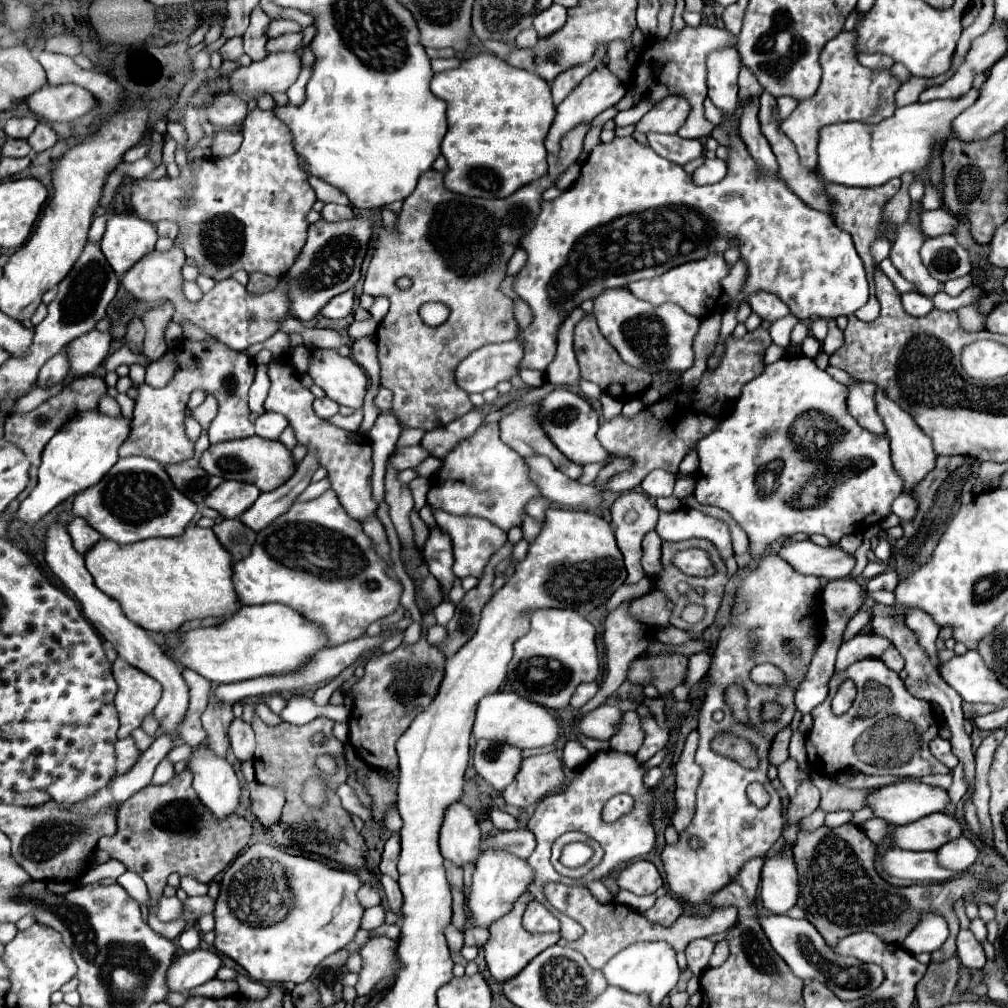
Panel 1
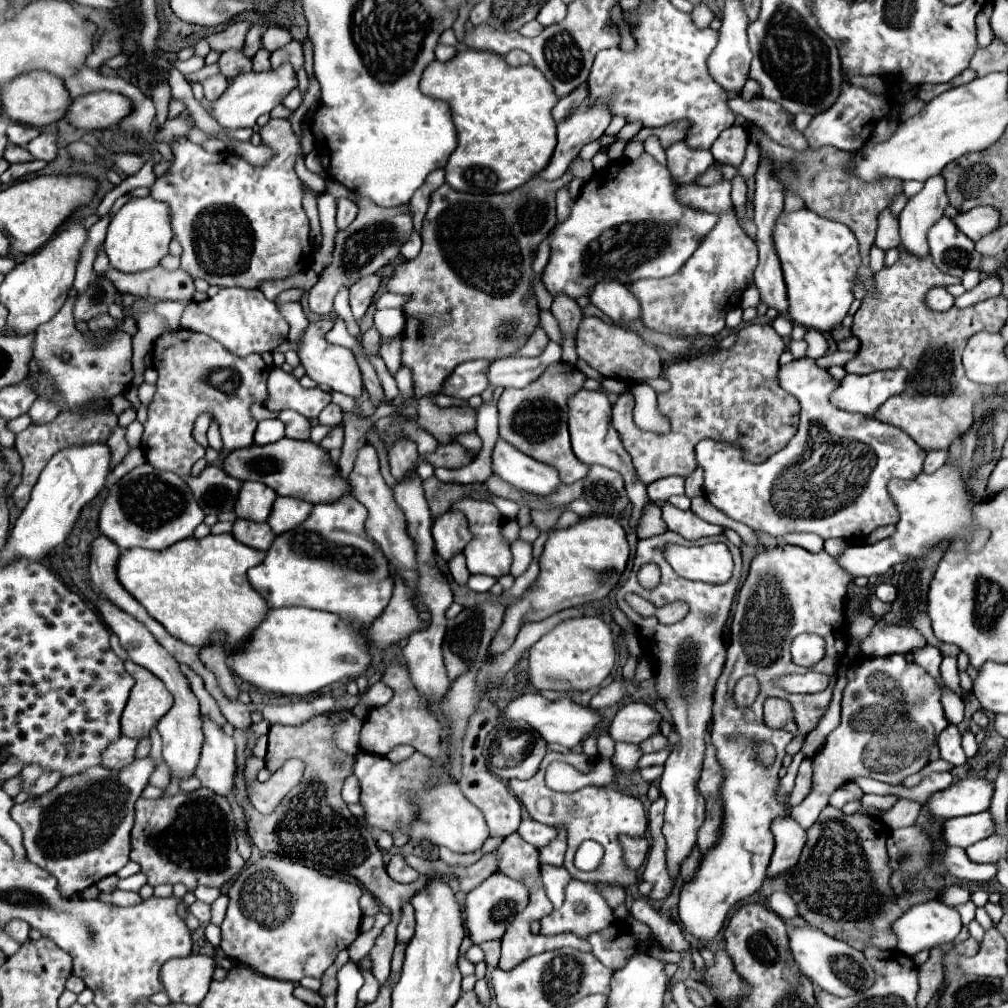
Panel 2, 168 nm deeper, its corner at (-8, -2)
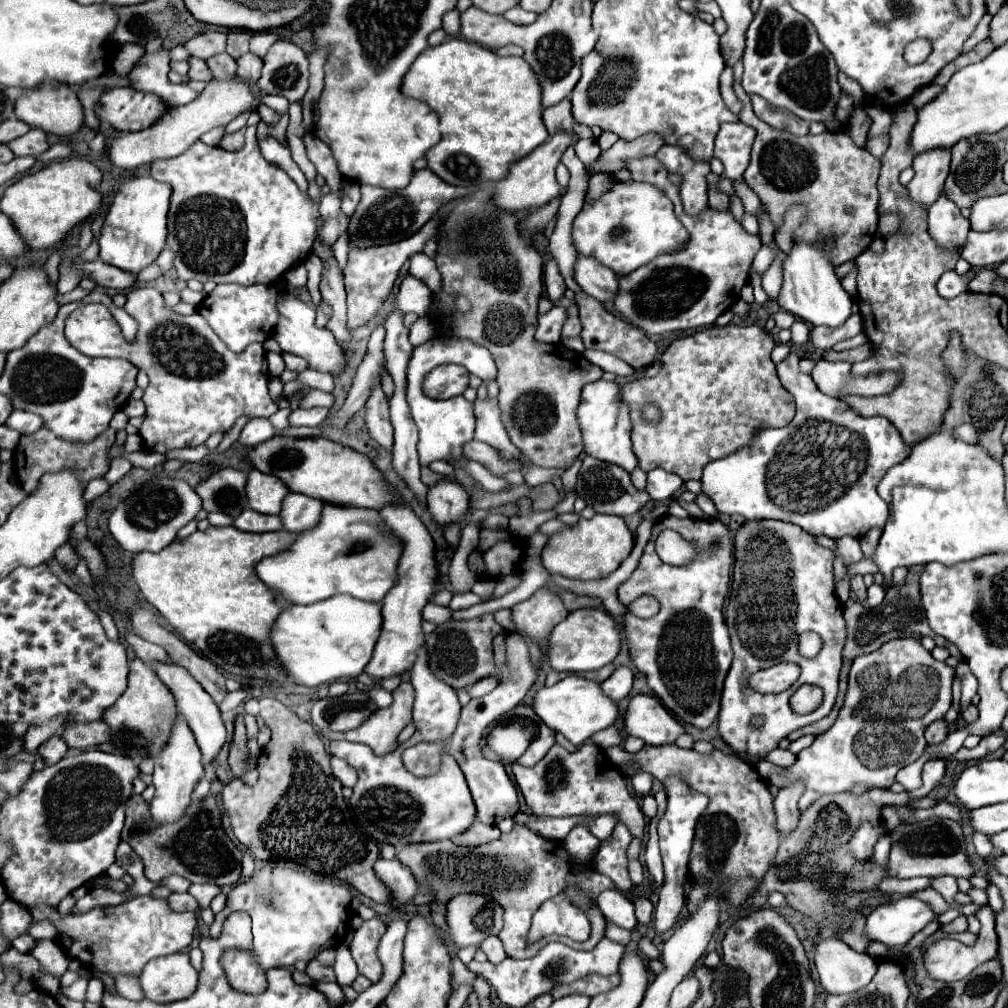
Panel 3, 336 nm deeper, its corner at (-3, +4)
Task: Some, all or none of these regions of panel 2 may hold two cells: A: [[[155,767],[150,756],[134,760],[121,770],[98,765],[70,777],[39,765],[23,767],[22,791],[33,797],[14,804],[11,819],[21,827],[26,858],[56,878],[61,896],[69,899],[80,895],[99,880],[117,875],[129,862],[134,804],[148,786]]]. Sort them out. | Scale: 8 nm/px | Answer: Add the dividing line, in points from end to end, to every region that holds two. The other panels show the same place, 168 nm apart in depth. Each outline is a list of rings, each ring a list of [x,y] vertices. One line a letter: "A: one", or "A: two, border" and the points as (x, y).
A: two, border (62, 777), (52, 788), (33, 797)

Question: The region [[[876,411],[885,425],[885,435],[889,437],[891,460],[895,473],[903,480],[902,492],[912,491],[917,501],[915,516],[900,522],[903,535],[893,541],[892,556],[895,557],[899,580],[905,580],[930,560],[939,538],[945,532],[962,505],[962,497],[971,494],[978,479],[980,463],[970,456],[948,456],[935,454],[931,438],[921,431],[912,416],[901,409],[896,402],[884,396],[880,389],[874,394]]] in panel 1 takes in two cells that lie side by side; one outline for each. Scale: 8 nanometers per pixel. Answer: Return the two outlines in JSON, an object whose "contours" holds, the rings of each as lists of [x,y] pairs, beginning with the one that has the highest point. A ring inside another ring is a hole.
{"contours":[[[[878,388],[874,394],[874,401],[876,411],[878,411],[885,425],[885,435],[889,437],[893,468],[895,473],[903,480],[902,492],[914,491],[915,486],[918,486],[925,479],[925,476],[931,472],[931,469],[936,464],[938,454],[934,452],[931,438],[921,431],[921,428],[919,428],[915,420],[912,420],[912,416],[909,413],[901,409],[889,397],[884,396],[884,393]]],[[[937,455],[935,467],[918,486],[915,486],[912,496],[917,501],[916,514],[911,520],[900,522],[904,533],[900,539],[892,542],[892,556],[897,564],[895,571],[900,581],[907,579],[912,572],[930,560],[939,538],[950,520],[957,515],[962,505],[962,497],[971,494],[978,479],[979,467],[980,463],[974,460],[974,457]]]]}

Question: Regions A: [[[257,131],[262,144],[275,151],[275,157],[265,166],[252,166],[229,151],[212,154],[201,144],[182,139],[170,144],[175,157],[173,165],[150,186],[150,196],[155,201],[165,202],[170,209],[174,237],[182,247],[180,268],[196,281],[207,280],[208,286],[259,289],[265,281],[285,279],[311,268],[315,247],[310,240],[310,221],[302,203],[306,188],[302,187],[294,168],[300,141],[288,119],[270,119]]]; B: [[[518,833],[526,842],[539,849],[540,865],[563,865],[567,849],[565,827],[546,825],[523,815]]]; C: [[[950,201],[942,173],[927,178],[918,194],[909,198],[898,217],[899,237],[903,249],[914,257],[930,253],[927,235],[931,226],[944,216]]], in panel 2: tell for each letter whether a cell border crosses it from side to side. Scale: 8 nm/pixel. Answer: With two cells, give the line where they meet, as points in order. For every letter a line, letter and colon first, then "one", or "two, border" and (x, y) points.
A: one
B: two, border (558, 826), (557, 835), (539, 849)
C: one

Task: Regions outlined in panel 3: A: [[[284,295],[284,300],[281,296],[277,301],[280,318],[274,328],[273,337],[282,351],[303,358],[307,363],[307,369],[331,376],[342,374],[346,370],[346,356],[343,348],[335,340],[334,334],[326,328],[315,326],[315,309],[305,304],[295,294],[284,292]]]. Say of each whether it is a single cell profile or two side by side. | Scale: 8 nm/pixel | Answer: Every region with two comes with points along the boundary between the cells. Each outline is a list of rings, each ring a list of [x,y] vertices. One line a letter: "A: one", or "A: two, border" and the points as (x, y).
A: one

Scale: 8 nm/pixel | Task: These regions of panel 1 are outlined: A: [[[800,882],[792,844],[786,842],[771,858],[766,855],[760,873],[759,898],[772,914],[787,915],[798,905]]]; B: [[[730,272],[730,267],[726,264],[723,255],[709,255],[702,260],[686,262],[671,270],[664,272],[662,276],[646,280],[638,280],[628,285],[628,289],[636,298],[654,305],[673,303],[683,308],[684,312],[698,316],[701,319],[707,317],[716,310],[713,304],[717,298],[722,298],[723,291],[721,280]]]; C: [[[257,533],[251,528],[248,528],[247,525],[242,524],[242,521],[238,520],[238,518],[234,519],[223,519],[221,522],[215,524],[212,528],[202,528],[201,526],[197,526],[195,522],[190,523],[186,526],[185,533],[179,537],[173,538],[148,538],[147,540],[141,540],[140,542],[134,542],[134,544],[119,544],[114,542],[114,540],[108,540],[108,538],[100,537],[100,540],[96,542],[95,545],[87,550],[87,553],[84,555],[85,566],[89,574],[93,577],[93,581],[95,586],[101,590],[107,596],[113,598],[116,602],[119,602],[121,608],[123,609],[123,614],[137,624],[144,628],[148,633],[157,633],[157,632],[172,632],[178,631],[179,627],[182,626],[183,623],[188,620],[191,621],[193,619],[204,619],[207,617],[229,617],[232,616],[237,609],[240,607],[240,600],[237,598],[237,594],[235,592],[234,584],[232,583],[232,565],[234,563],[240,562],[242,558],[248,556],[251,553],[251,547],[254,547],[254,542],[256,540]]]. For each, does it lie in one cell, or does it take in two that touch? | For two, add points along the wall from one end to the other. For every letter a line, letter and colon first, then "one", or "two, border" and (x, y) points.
A: one
B: one
C: two, border (212, 528), (214, 536), (228, 552), (233, 563)

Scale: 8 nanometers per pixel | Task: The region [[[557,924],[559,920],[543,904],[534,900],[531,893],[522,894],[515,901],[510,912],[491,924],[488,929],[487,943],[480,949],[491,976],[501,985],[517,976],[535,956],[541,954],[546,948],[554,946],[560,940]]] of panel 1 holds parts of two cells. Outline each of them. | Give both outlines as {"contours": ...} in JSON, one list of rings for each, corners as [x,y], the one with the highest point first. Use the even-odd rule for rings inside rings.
{"contours":[[[[531,893],[522,894],[515,901],[514,907],[511,907],[510,912],[507,912],[501,919],[491,924],[491,927],[488,929],[487,943],[480,949],[483,952],[484,961],[486,961],[489,973],[501,985],[510,980],[510,978],[517,976],[535,956],[541,954],[546,948],[554,946],[560,940],[558,932],[532,934],[532,932],[527,932],[523,928],[522,916],[525,913],[525,909],[527,909],[527,904],[531,903],[531,900],[534,900]]],[[[531,900],[522,916],[522,925],[532,934],[545,934],[557,932],[559,920],[537,900]]]]}

